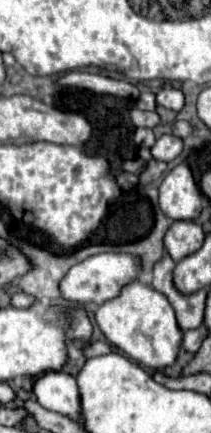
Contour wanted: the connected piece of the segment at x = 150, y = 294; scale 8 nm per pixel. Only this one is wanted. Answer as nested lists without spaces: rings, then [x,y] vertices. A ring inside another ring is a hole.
[[[139,280],[125,284],[119,296],[95,308],[95,322],[109,344],[117,346],[121,352],[125,352],[139,364],[151,370],[161,370],[175,362],[183,332],[177,328],[175,310],[169,304],[167,296],[151,286],[145,286]]]

